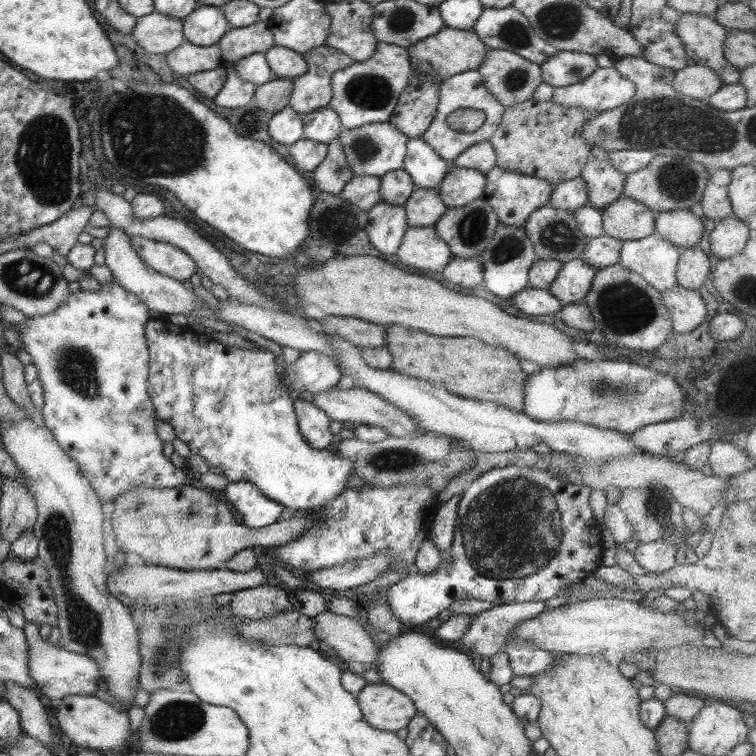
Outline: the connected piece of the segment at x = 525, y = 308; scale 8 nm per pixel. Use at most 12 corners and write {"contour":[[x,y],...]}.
{"contour":[[525,287],[511,306],[534,316],[555,314],[562,306],[547,290]]}

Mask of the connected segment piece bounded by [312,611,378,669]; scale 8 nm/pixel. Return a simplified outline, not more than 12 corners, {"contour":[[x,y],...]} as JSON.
{"contour":[[328,611],[316,640],[341,661],[376,668],[378,644],[359,620]]}

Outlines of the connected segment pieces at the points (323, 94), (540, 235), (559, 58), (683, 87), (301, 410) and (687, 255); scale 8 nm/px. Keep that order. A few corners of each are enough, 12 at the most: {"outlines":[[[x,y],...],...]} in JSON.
{"outlines":[[[325,44],[302,54],[288,105],[301,116],[327,107],[331,75],[354,60]],[[548,205],[522,226],[538,259],[580,258],[588,238]],[[557,51],[540,64],[549,86],[587,78],[597,67],[590,54]],[[703,65],[674,71],[675,92],[706,100],[722,85]],[[292,402],[299,434],[313,450],[331,442],[330,418],[313,404]],[[698,246],[681,251],[679,286],[697,291],[709,273]]]}

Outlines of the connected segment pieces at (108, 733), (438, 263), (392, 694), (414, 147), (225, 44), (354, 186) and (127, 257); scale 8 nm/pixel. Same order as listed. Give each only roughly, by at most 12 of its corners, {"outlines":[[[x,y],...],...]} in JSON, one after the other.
{"outlines":[[[95,695],[55,704],[69,744],[107,753],[128,741],[127,713]],[[407,227],[401,266],[442,272],[452,258],[434,227]],[[383,683],[355,697],[362,719],[395,733],[417,713],[410,698]],[[421,138],[408,139],[402,169],[415,188],[436,189],[450,169]],[[267,22],[229,29],[218,42],[224,65],[274,46]],[[354,176],[338,194],[359,210],[380,202],[380,178]],[[108,226],[104,264],[114,282],[162,317],[202,307],[182,282],[156,273],[130,237]]]}

